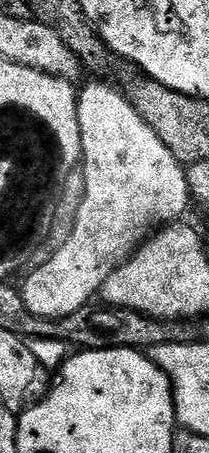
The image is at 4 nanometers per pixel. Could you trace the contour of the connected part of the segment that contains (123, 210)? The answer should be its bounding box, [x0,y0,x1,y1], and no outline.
[20,79,191,321]

